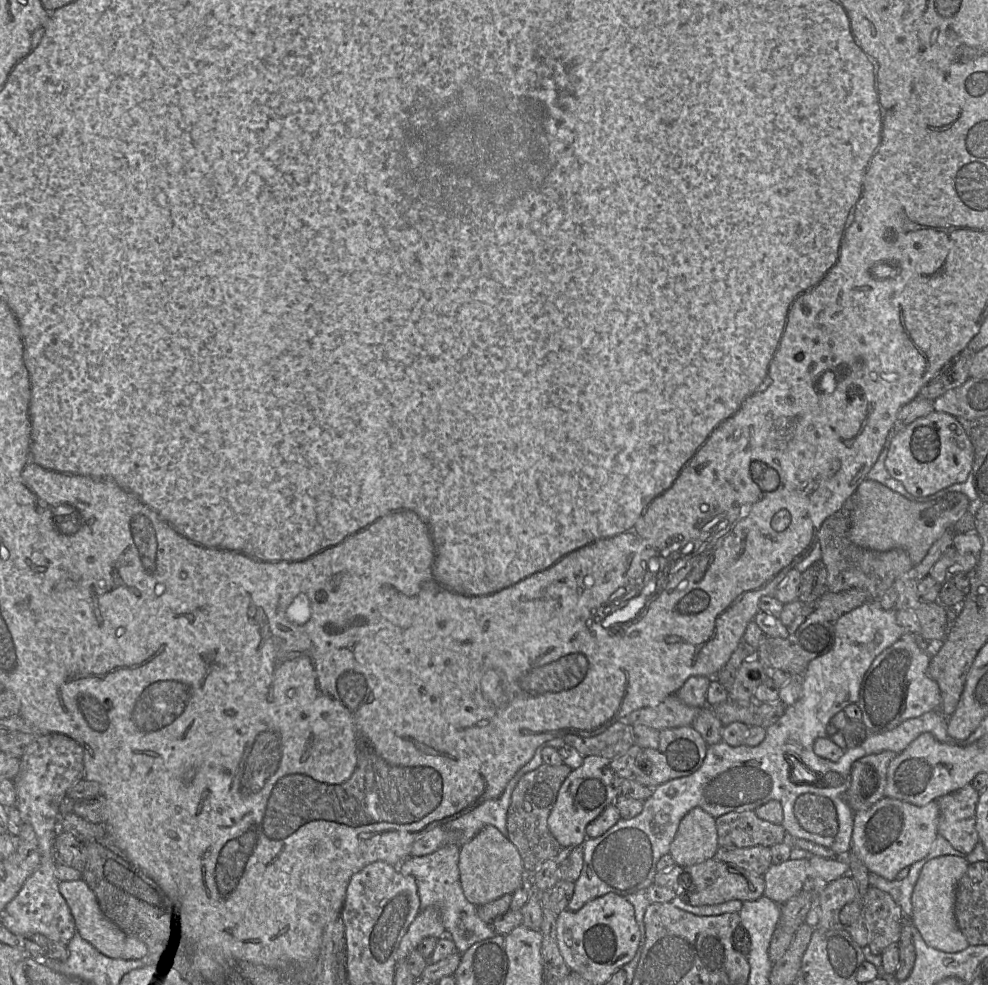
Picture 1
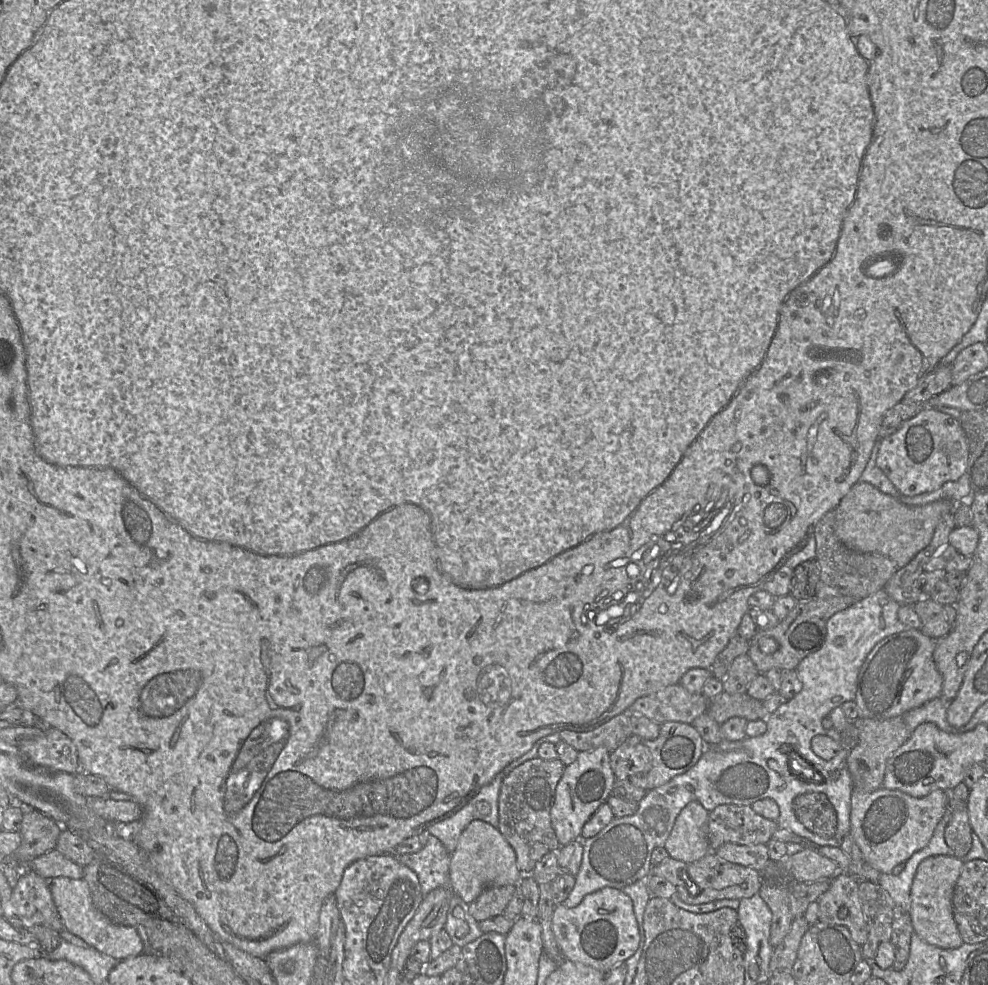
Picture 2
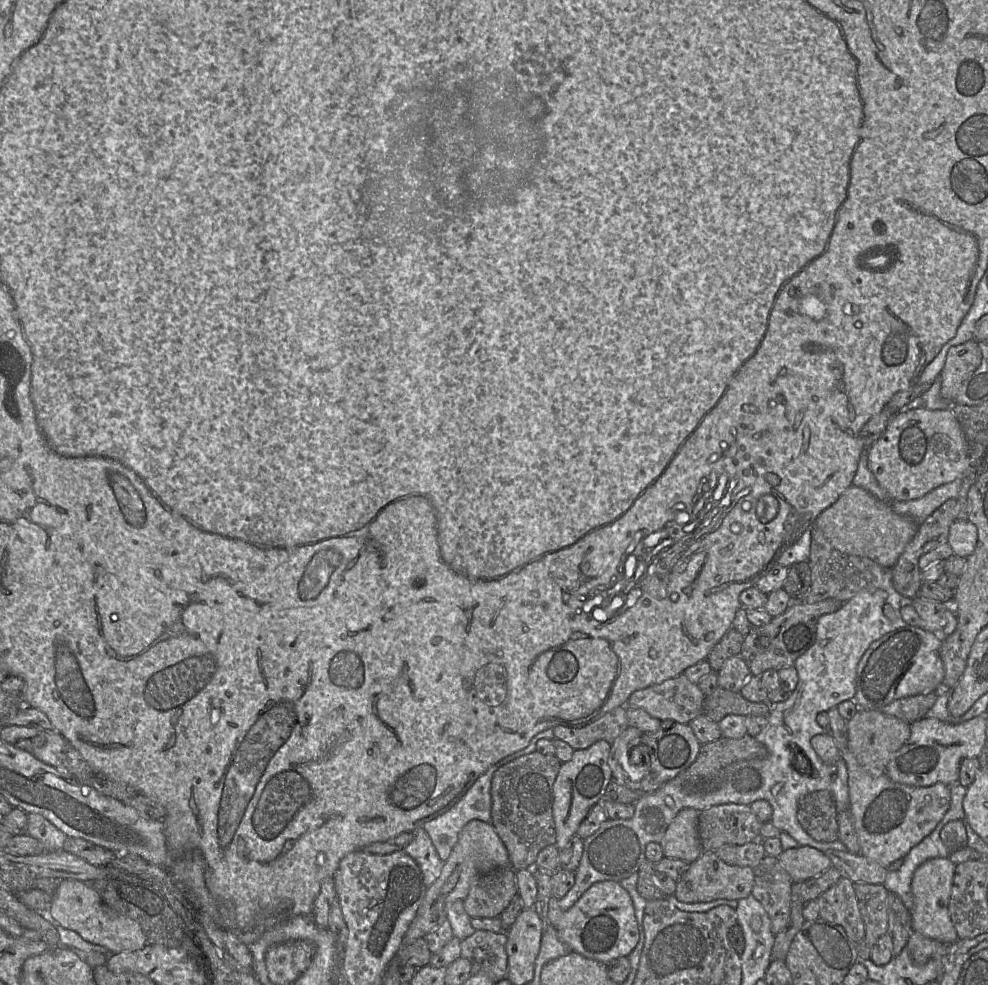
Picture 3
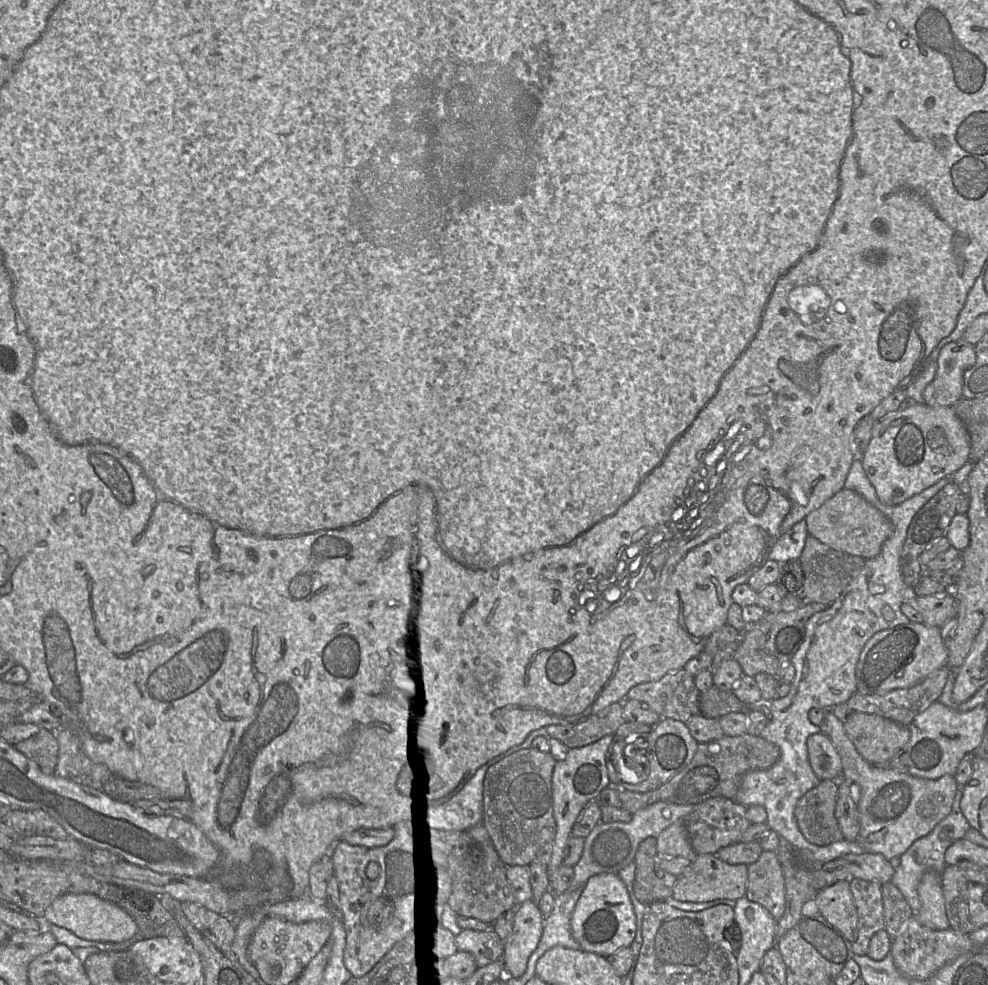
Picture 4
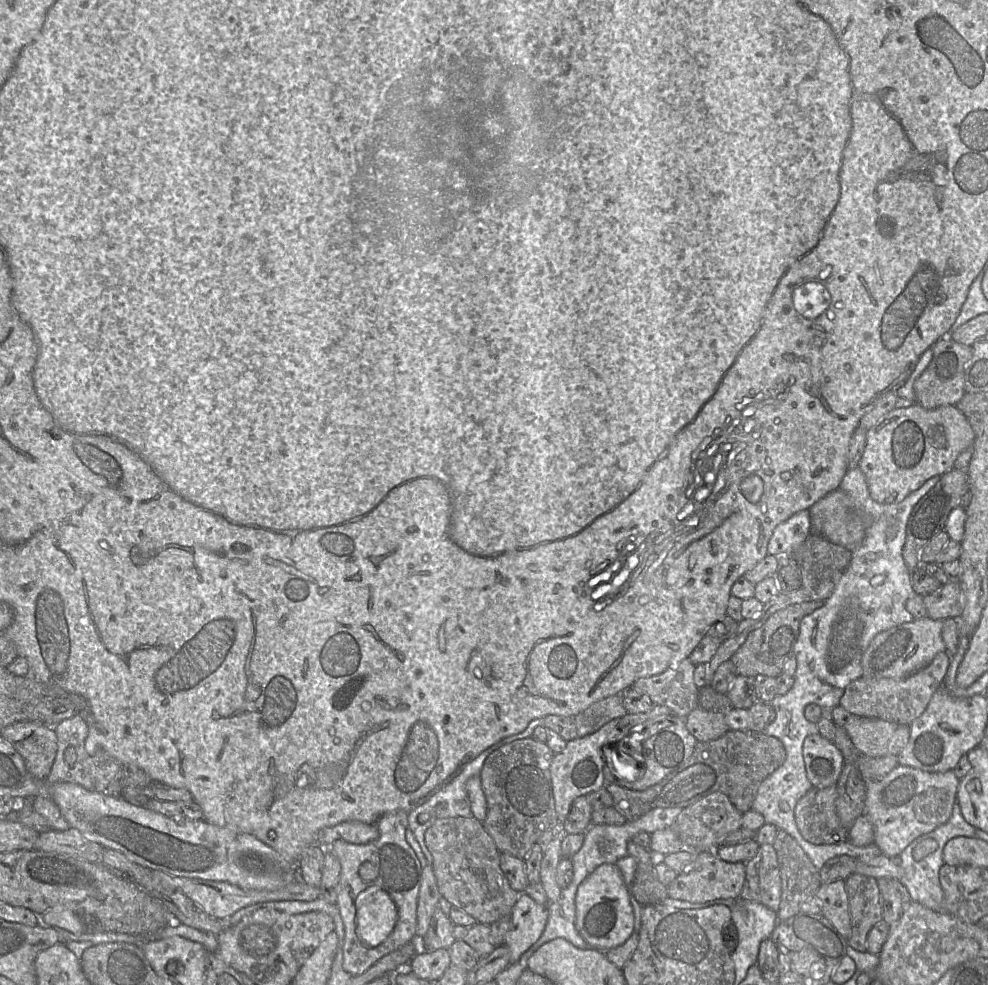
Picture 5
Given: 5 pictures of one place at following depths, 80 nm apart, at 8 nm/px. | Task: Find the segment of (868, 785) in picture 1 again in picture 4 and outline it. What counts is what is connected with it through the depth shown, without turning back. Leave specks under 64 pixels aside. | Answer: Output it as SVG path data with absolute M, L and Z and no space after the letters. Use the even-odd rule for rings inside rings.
M854 712L844 723L844 729L860 755L868 763L877 766L889 766L890 760L901 751L911 737L909 726L879 715L862 712Z

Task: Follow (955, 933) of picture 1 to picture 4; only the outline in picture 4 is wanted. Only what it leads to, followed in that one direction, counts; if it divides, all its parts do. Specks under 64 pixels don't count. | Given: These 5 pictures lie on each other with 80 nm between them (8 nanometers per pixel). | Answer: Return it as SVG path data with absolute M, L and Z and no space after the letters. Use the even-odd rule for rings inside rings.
M933 870L926 872L919 882L918 895L921 907L914 914L918 922L932 930L949 929L941 874Z

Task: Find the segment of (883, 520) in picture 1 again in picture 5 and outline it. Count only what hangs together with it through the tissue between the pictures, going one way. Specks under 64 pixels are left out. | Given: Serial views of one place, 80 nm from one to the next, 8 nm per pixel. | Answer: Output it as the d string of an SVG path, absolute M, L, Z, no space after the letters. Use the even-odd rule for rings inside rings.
M837 489L814 503L809 509L811 533L851 552L861 545L866 522L853 509L846 493Z

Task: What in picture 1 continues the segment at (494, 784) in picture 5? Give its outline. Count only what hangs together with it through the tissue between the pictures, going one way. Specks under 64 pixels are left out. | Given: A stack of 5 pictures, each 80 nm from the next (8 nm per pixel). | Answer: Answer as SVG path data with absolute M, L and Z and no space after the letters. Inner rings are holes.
M543 763L524 774L512 791L506 819L507 838L517 848L526 872L533 874L544 861L555 859L562 848L549 831L547 821L558 791L571 770L564 763L556 766Z

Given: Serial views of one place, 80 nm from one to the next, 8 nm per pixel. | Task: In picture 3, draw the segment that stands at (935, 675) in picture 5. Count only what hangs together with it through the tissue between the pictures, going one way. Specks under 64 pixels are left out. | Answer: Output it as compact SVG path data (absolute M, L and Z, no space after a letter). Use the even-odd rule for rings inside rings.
M937 691L894 700L880 711L912 724L923 718L937 699Z

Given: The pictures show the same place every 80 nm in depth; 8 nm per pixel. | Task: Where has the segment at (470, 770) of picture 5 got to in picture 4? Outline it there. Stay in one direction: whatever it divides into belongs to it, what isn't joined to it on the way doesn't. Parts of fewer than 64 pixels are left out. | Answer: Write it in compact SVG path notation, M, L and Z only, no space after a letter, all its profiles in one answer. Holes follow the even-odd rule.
M540 728L532 731L522 744L512 747L506 753L499 755L488 761L486 764L480 766L469 779L461 782L453 792L446 794L431 804L417 810L407 821L411 823L415 819L418 820L419 831L427 841L430 841L431 832L434 826L440 828L442 832L447 833L450 831L466 831L470 827L482 823L483 782L487 768L504 756L521 749L527 749L537 736L548 737L549 734L546 728Z

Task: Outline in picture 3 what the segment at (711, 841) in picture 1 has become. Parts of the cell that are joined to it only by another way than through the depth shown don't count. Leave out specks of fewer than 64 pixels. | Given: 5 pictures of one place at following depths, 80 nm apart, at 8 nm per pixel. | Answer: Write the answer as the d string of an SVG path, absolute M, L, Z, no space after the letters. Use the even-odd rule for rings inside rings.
M685 808L678 813L660 841L664 857L691 864L701 856L703 849L698 833L700 813L693 808Z

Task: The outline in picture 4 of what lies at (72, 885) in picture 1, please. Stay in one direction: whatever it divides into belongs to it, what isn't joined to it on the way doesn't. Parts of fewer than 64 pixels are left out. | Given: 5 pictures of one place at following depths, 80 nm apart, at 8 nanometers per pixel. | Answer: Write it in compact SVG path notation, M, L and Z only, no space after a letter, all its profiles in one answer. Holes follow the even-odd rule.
M68 893L57 897L45 910L43 923L64 927L76 936L97 942L119 943L133 938L139 931L136 921L114 903L84 893Z

